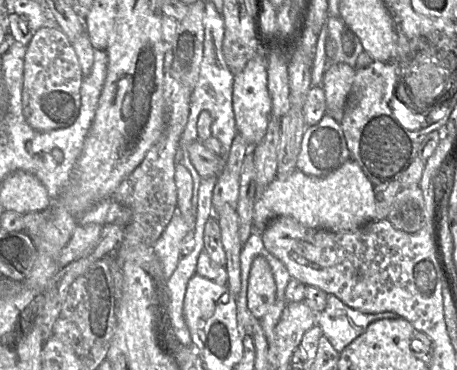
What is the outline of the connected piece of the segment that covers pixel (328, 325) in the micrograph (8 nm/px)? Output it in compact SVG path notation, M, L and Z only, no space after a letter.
M327 294L326 307L317 314L316 324L334 349L341 353L346 346L364 333L371 323L397 317L399 316L396 313L389 311L364 313L349 307L335 295Z

